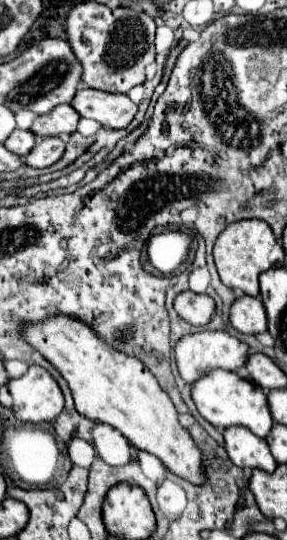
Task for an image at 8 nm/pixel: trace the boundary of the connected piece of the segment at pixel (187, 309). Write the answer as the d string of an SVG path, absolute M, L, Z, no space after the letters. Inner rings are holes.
M185 290L175 298L175 310L189 324L207 326L215 314L215 300L207 294Z

